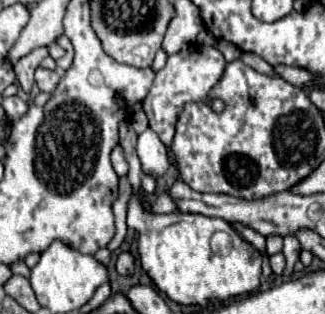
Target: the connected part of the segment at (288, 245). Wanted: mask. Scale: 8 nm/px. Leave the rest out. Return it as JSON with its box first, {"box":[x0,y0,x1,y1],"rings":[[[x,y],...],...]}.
{"box":[283,235,301,275],"rings":[[[285,235],[285,237],[283,237],[283,255],[285,255],[286,273],[288,275],[294,274],[293,267],[295,261],[299,259],[299,253],[301,253],[299,241],[297,241],[293,235]]]}

